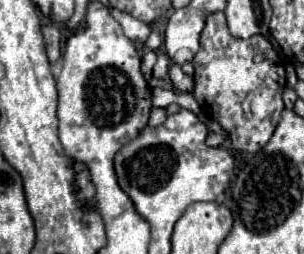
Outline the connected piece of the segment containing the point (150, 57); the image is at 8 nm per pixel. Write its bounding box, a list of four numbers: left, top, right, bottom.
[142,50,157,82]

